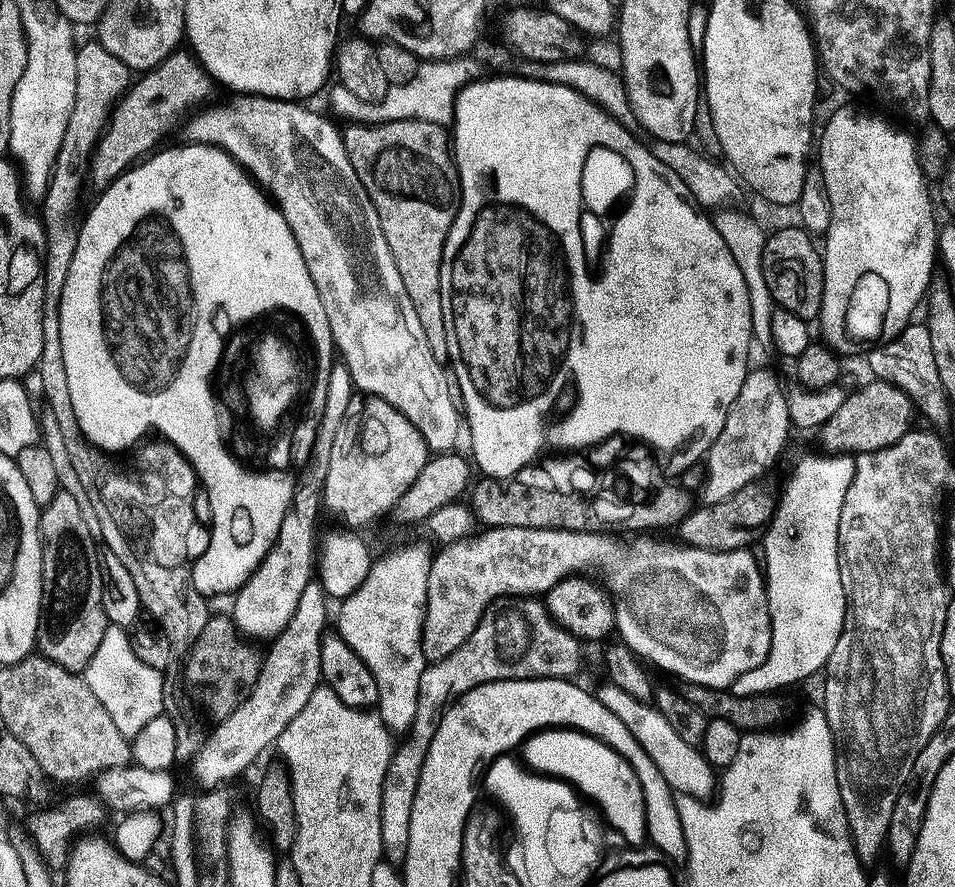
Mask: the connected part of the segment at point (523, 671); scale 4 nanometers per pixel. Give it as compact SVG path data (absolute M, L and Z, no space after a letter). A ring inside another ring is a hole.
M508 598L497 603L480 621L470 638L454 654L429 663L420 676L418 712L412 731L407 733L404 745L399 745L392 757L392 764L384 779L382 790L382 842L389 864L403 865L408 856L410 822L414 818L414 802L418 798L418 786L424 763L434 734L440 725L440 717L456 701L487 684L507 680L572 680L584 664L581 641L571 632L560 627L551 612L536 598ZM392 827L400 828L400 840L392 833Z

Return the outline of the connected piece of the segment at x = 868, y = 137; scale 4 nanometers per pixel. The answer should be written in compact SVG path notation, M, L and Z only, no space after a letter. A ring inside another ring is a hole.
M840 108L828 120L824 128L824 137L818 140L819 167L826 178L826 186L830 190L830 202L832 203L832 225L823 245L824 258L824 305L820 311L818 327L824 331L823 341L833 352L841 357L854 355L860 348L859 344L867 346L879 346L890 340L897 340L899 336L913 323L916 307L925 303L929 288L934 283L932 271L938 268L938 223L936 224L936 208L932 205L932 192L930 181L924 176L921 164L921 149L917 141L911 140L900 128L895 128L888 120L875 116L872 112L863 112L860 108Z

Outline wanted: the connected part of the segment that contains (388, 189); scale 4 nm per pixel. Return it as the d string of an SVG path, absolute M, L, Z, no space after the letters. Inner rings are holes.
M399 120L389 124L349 123L342 135L352 169L358 174L370 202L374 202L374 210L378 210L378 220L382 222L379 235L386 245L391 263L398 274L402 274L402 282L406 282L406 294L410 294L418 322L422 322L422 330L426 330L426 342L430 342L433 356L447 357L446 318L442 310L440 275L444 247L448 245L448 235L454 226L458 207L458 177L449 133L442 124L431 124L425 120Z

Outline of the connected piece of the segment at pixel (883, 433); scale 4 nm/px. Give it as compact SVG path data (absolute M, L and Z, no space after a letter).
M872 380L870 382L870 384L856 391L854 394L852 392L850 395L847 395L842 408L823 426L822 435L824 435L825 451L851 456L874 453L892 447L901 440L905 433L911 431L912 424L908 420L908 412L906 410L908 399L905 393L884 381Z

